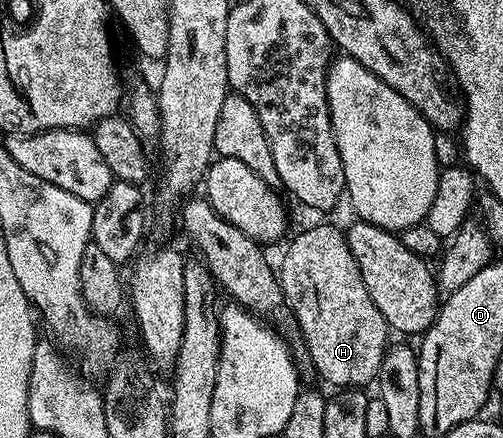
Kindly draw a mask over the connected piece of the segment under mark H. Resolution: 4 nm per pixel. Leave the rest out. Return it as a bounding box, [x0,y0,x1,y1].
[278,225,390,387]

